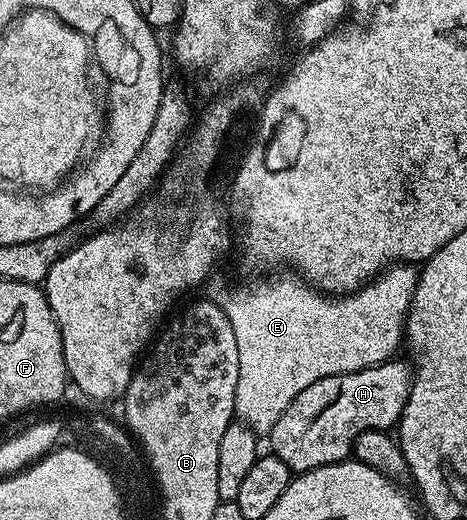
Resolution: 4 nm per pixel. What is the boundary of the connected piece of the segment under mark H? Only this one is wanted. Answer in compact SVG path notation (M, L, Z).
M392 360L382 362L373 368L365 368L361 372L345 372L337 376L325 376L325 380L317 380L317 384L309 384L297 398L282 412L281 418L274 424L269 435L270 453L275 454L293 472L302 472L328 466L352 457L357 436L366 430L390 431L398 423L411 391L411 375L406 361Z

